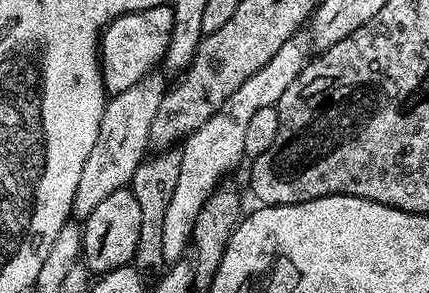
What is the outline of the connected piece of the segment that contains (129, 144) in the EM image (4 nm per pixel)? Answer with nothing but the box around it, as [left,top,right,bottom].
[73,70,167,222]

